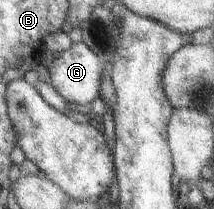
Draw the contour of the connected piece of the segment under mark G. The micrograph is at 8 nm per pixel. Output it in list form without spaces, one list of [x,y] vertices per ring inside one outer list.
[[[72,42],[47,69],[50,85],[68,103],[88,105],[98,97],[104,63],[84,42]]]

